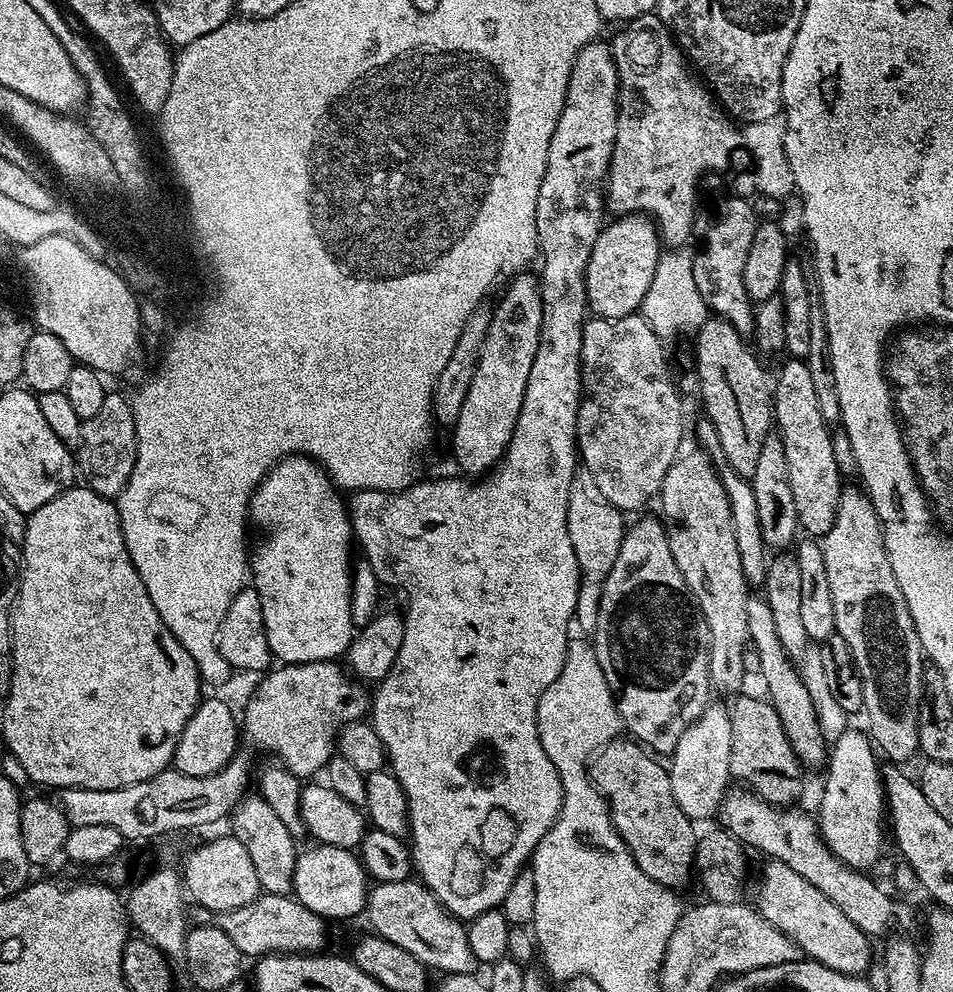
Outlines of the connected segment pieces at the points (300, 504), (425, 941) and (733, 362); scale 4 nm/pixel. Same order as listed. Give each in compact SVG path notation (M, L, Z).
M303 454L287 456L285 460L279 460L272 469L264 475L264 481L256 487L252 495L252 501L248 503L248 514L251 523L257 524L264 531L264 541L261 542L250 556L250 584L258 590L258 602L262 602L262 622L266 626L266 642L270 642L270 650L273 657L281 665L305 664L306 662L322 662L323 660L339 661L352 645L354 625L350 614L350 598L352 597L352 566L354 555L354 537L352 535L352 523L348 517L348 506L345 497L341 495L335 484L332 483L327 472L310 456Z
M419 879L373 883L368 894L367 916L368 924L372 927L369 929L375 935L386 938L386 942L394 942L394 946L402 946L406 954L414 954L414 958L418 958L418 962L422 962L433 973L453 976L477 971L478 965L474 950L470 950L467 927L447 912Z
M713 315L694 333L696 339L696 376L700 379L703 415L718 430L720 456L735 472L751 478L758 463L762 442L774 428L773 389L764 381L761 357L730 322Z

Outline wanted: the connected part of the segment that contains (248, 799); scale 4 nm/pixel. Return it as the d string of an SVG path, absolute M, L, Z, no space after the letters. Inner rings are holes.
M259 794L245 795L244 799L232 809L231 835L235 836L242 846L246 846L246 854L250 854L250 862L254 862L254 874L258 874L261 889L270 896L287 896L292 890L294 866L298 855L297 841L286 830L286 826L270 810L270 806Z

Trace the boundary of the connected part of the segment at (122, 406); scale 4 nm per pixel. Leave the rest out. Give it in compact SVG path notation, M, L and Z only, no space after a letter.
M115 390L109 391L107 398L102 401L102 407L94 418L82 423L82 442L78 449L78 472L83 483L92 488L98 495L109 498L119 497L120 491L126 486L130 474L134 470L136 461L136 427L134 426L134 414L129 397L119 396Z

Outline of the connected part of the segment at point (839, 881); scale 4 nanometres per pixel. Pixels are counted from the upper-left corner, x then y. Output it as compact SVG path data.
M736 786L724 793L724 803L720 806L718 820L741 844L749 849L757 848L764 855L764 858L777 860L786 866L790 866L790 870L802 874L802 878L806 878L806 882L810 882L810 886L818 886L818 890L822 890L822 894L826 894L826 898L830 898L830 902L834 902L834 906L838 906L838 910L842 910L842 914L846 914L846 918L850 918L850 922L854 922L854 926L858 926L858 930L862 930L869 938L877 938L876 936L880 936L879 938L887 937L893 931L892 924L906 923L908 920L907 910L898 901L891 900L868 877L871 875L843 864L826 846L823 838L820 837L820 826L817 817L815 815L807 816L806 813L799 812L798 809L799 807L796 806L783 808L775 804L768 804L761 796L756 795L747 787Z

